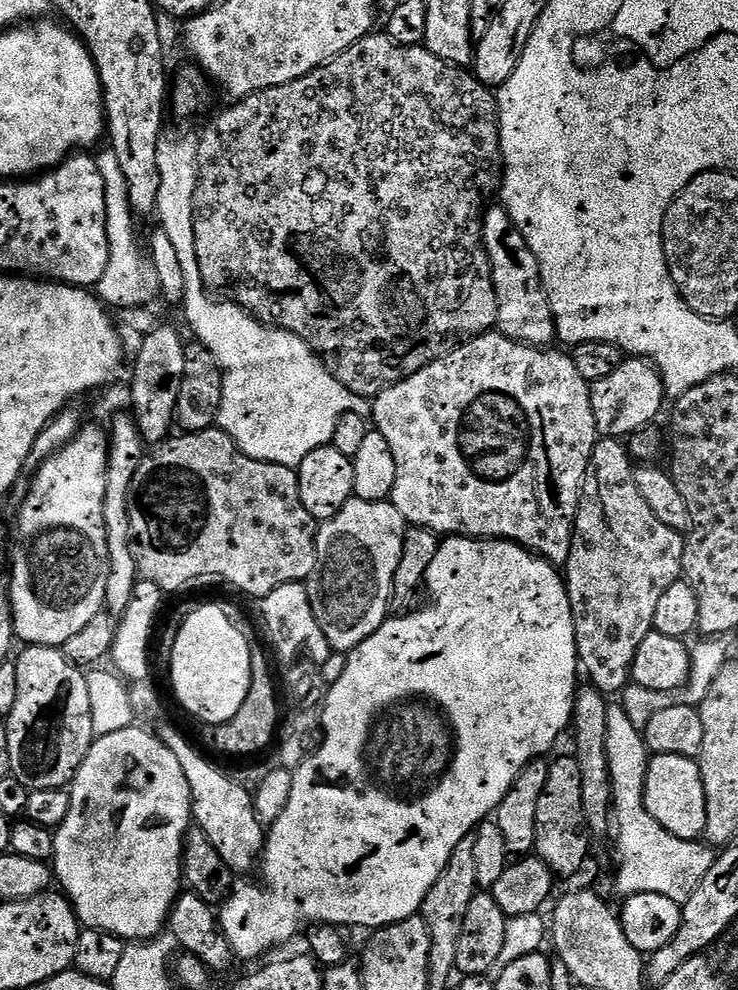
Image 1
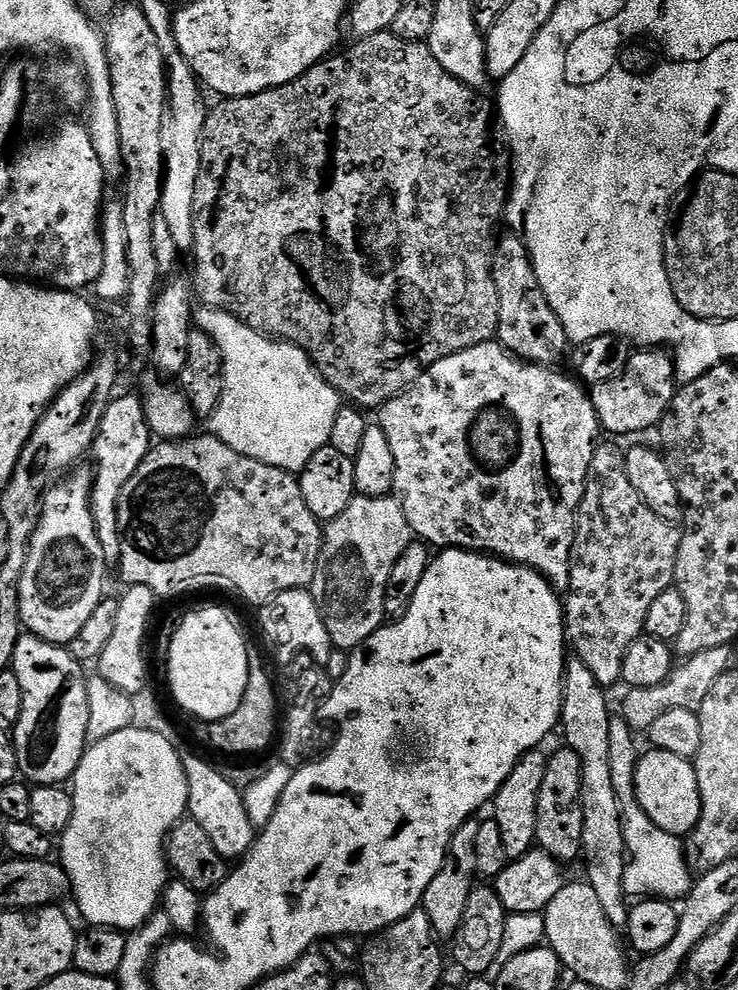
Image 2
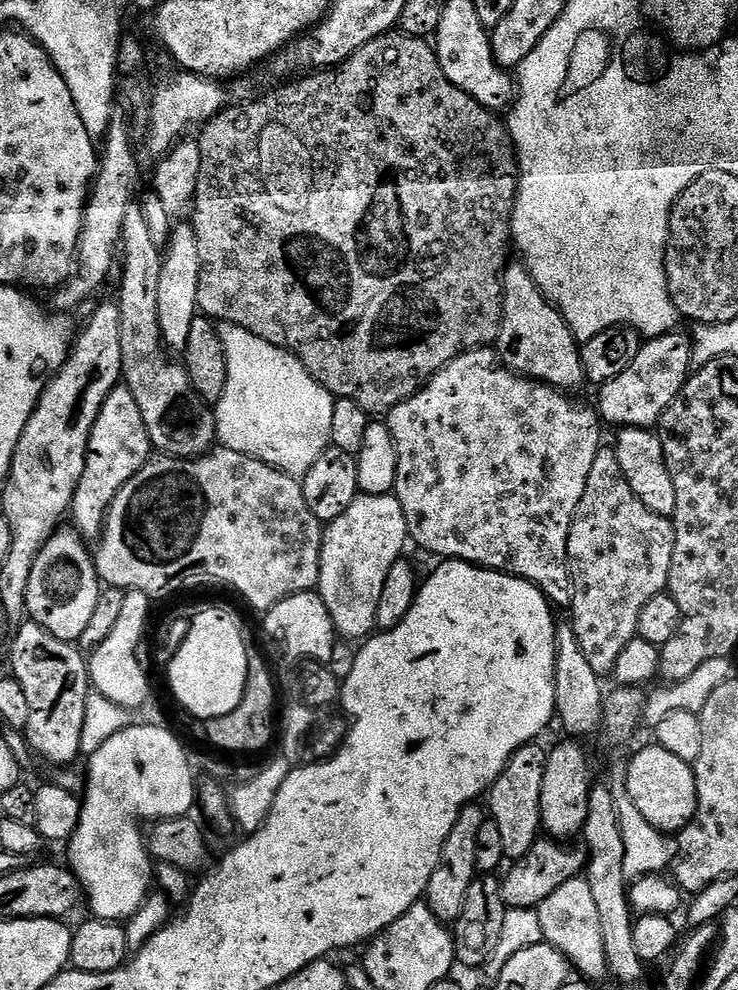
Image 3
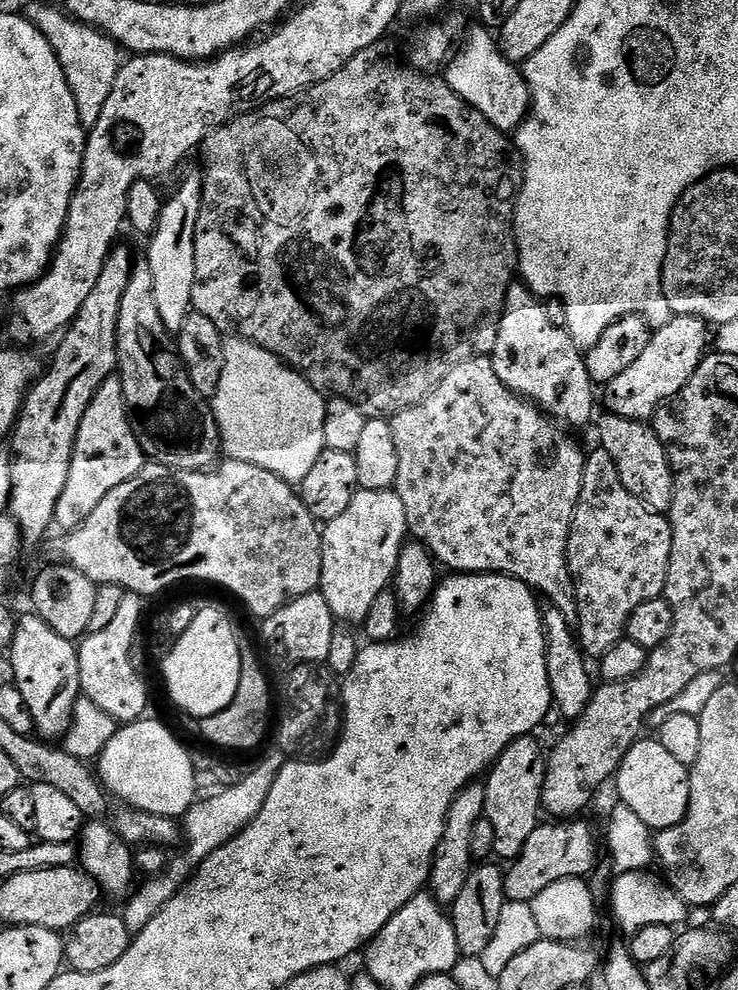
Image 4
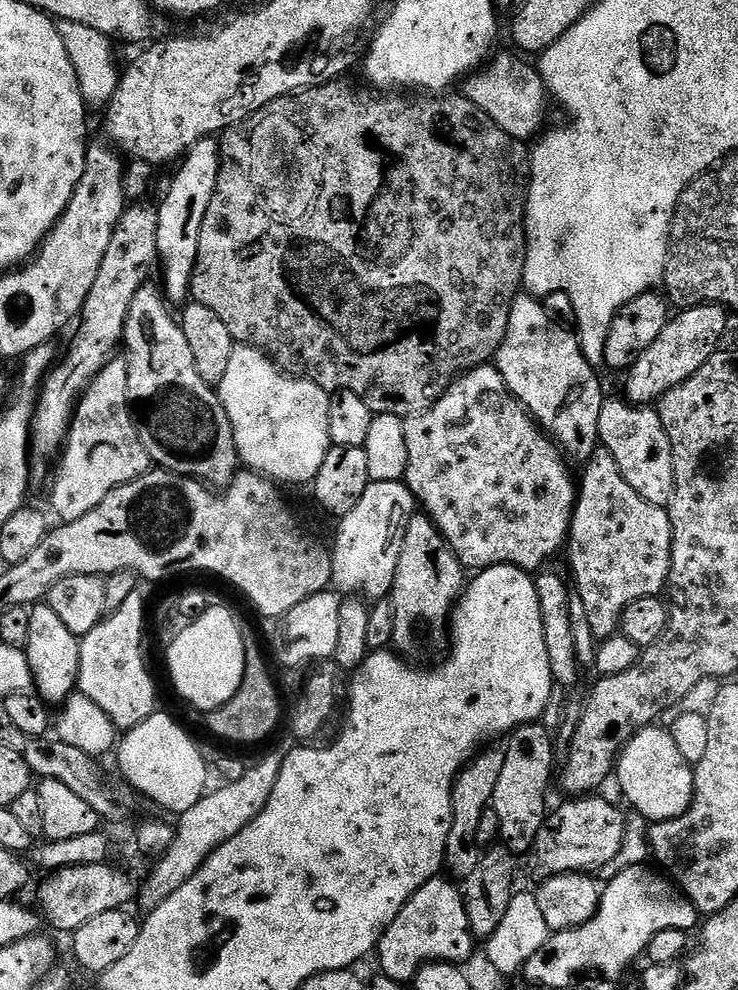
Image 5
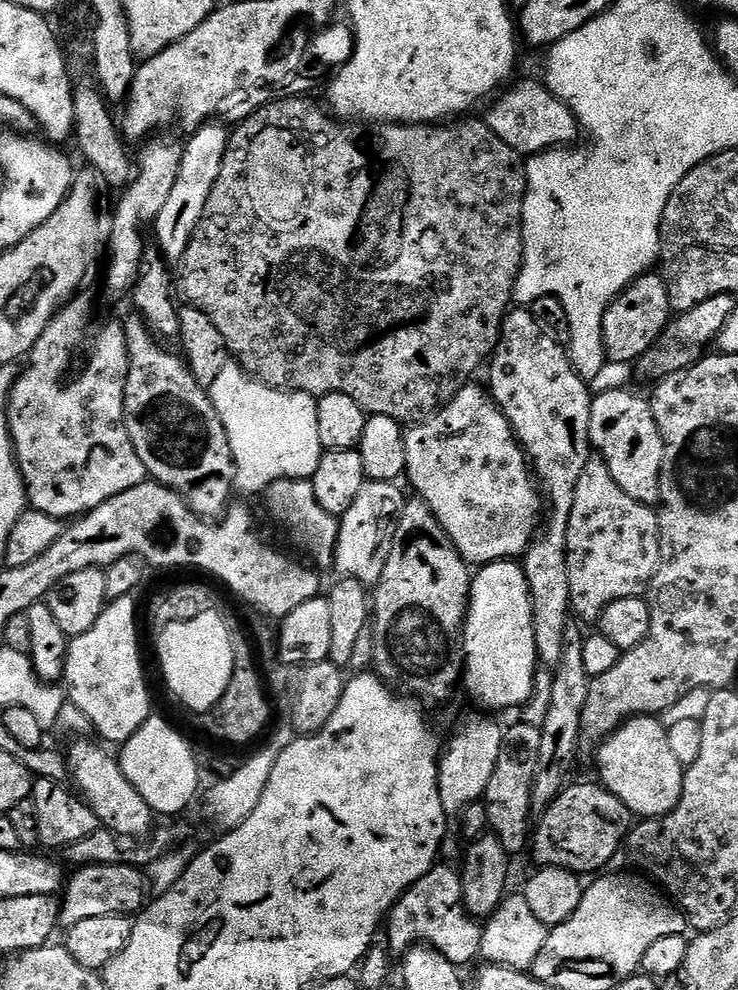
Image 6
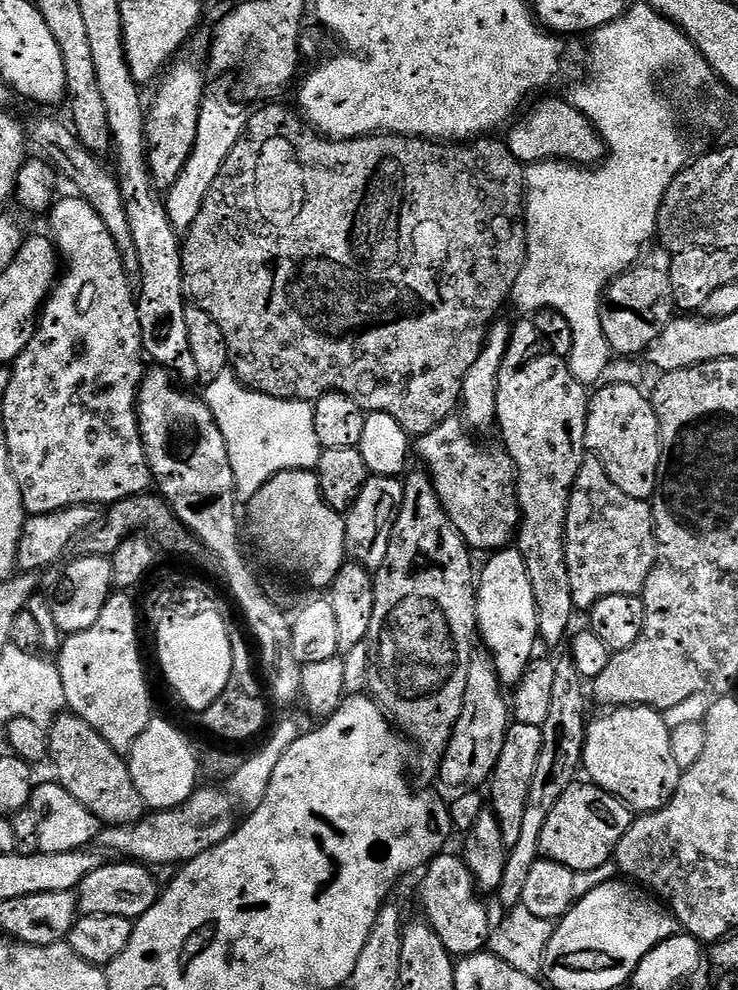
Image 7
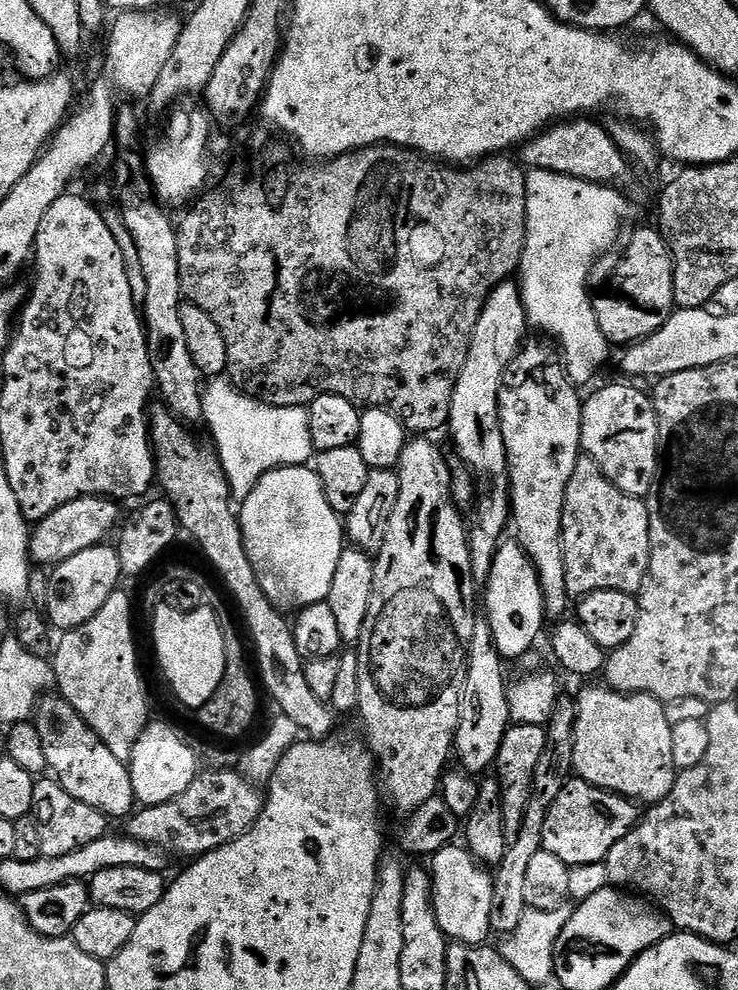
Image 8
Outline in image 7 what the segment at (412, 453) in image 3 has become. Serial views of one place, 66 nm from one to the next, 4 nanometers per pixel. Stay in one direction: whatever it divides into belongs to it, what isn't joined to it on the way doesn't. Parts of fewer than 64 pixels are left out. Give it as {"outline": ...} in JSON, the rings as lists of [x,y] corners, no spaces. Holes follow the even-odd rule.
{"outline":[[[449,418],[419,437],[415,441],[414,452],[425,464],[421,465],[426,469],[450,522],[460,531],[464,543],[469,549],[481,548],[484,554],[491,554],[509,547],[520,526],[516,464],[503,447],[496,446],[493,452],[487,452],[472,441],[471,435],[473,433],[463,419]]]}

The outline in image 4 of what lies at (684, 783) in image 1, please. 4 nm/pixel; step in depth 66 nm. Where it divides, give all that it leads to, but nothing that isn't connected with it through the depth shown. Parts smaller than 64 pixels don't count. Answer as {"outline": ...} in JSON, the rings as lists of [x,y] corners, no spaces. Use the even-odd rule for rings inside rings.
{"outline":[[[641,738],[626,754],[614,777],[619,803],[625,804],[653,830],[673,828],[682,822],[690,806],[690,768],[670,755],[659,739]]]}

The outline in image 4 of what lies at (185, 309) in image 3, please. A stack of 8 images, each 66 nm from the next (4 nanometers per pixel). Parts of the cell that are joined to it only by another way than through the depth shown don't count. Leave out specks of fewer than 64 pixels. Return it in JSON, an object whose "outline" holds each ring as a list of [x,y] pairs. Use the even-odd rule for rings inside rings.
{"outline":[[[199,175],[188,176],[177,186],[176,193],[163,201],[156,229],[150,236],[152,245],[146,253],[150,274],[154,274],[154,302],[158,305],[158,315],[162,317],[166,330],[173,334],[180,333],[182,322],[186,322],[192,308],[194,242],[203,189]]]}

